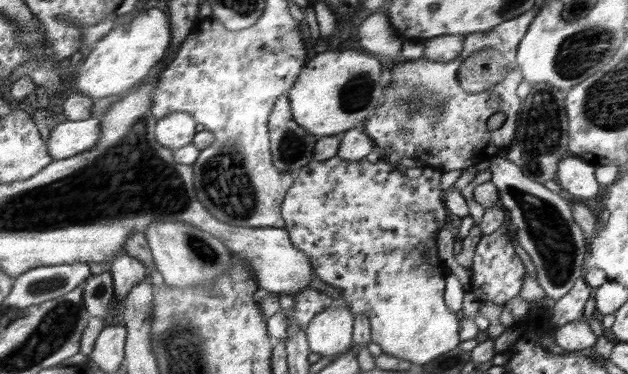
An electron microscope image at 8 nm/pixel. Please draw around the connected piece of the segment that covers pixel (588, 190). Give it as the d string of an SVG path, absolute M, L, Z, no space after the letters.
M565 155L557 166L560 186L569 191L576 199L590 199L602 194L595 177L595 168L579 156Z

